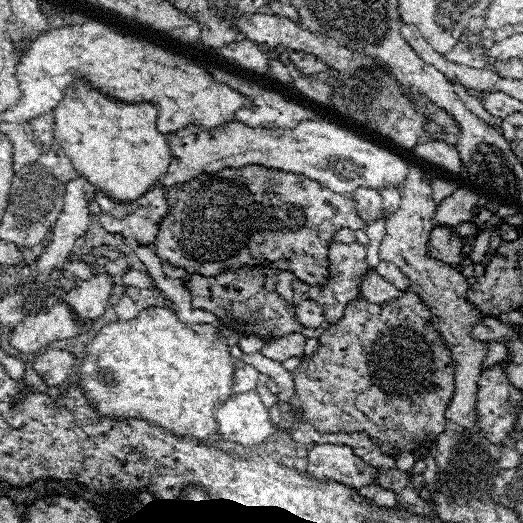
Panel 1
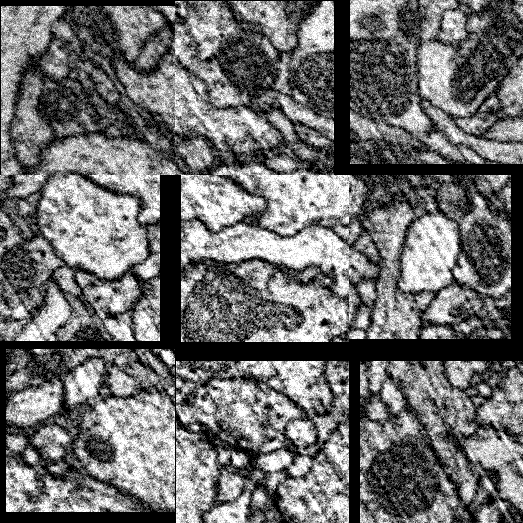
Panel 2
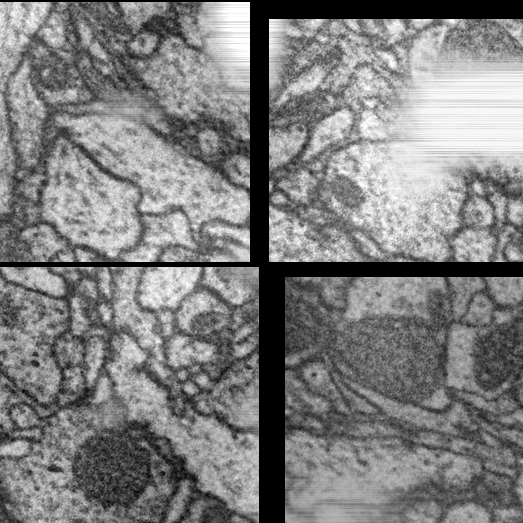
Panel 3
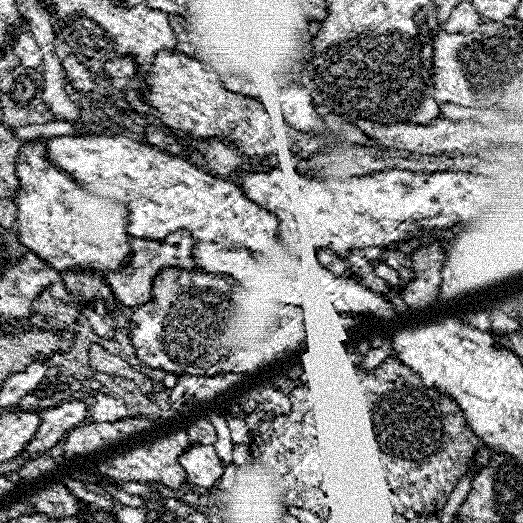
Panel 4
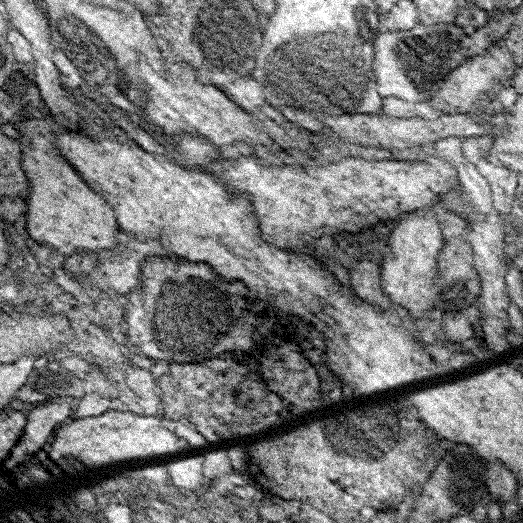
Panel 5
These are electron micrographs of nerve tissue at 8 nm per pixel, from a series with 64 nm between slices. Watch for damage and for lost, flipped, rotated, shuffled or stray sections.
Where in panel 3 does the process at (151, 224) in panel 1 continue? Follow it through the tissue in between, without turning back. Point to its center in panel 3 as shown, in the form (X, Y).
(384, 30)

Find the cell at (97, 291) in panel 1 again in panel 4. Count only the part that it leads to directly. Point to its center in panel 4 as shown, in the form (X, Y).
(56, 422)

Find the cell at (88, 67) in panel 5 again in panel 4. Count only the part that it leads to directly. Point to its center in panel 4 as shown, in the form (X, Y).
(123, 68)

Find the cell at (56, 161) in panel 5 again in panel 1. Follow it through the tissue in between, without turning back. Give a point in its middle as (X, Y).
(118, 147)

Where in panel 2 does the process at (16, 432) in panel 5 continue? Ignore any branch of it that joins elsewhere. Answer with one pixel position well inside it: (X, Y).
(24, 409)

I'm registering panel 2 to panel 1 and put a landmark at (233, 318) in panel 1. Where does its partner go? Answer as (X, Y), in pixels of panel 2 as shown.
(225, 429)

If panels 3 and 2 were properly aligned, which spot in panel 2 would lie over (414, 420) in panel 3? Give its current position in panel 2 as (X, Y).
(389, 139)

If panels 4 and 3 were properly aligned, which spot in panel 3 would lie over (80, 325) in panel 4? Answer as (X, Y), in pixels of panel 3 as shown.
(361, 42)

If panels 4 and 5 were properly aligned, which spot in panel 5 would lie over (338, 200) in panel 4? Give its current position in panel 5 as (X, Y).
(298, 181)

